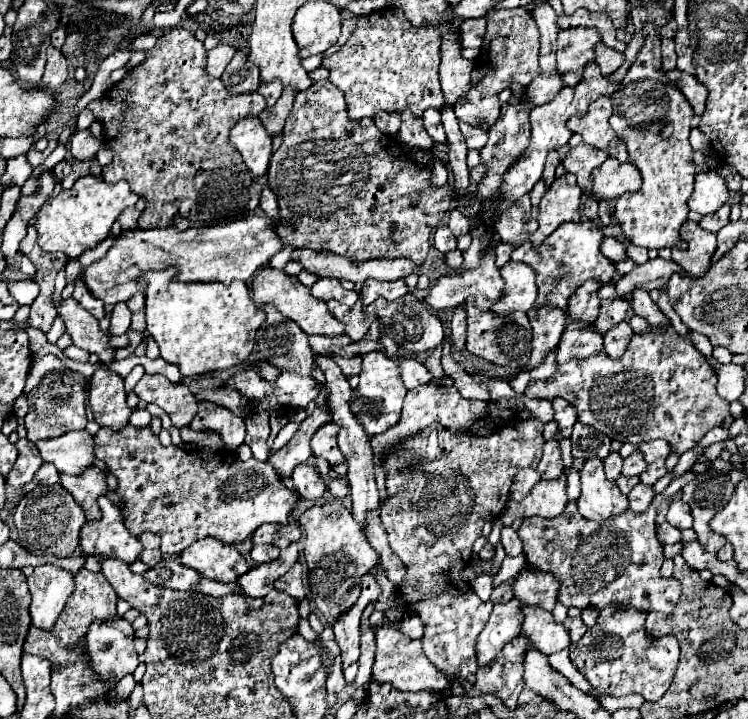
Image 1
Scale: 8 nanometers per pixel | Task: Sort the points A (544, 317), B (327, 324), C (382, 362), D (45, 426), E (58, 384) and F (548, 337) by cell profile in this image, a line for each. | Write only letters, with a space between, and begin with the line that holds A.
A F
B
C
D E

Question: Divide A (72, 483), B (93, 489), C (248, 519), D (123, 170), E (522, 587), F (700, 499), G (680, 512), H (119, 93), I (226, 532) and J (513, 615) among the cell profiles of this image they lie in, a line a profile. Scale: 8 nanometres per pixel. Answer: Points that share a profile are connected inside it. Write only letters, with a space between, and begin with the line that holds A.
A B
C I
D H
E
F
G
J

